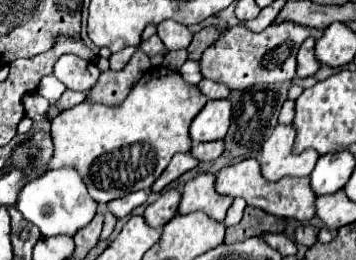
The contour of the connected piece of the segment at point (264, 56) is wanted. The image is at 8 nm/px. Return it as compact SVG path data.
M281 23L281 25L269 25L269 29L265 29L263 33L253 33L249 29L245 29L243 25L235 25L229 27L227 31L221 33L221 37L203 51L199 65L201 65L201 73L207 79L213 79L217 83L227 85L229 89L247 89L255 83L281 83L281 81L291 81L295 77L295 55L301 47L301 43L315 35L321 37L323 31L315 29L315 33L311 29L305 29L301 25L295 23Z

